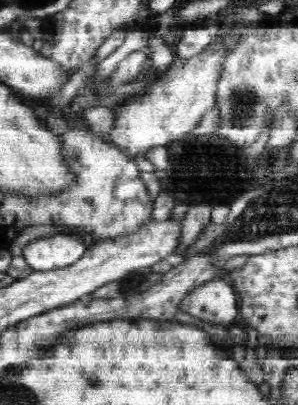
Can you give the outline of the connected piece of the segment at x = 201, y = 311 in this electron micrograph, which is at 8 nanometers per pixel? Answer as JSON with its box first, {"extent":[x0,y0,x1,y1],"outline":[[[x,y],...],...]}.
{"extent":[179,276,239,326],"outline":[[[224,276],[196,286],[179,302],[180,311],[212,325],[230,326],[239,322],[237,291]]]}

